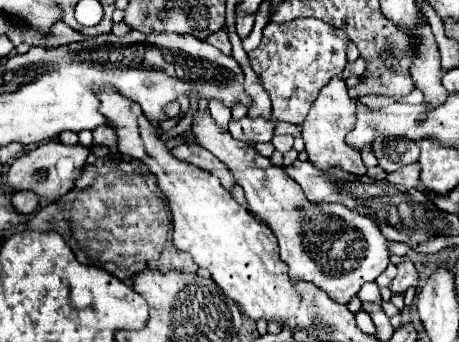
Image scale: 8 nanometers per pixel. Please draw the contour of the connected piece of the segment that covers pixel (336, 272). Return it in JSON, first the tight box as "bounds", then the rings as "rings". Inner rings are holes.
{"bounds":[190,109,390,305],"rings":[[[208,109],[194,113],[194,121],[192,121],[190,131],[192,131],[192,135],[194,135],[198,145],[202,145],[214,157],[218,157],[222,163],[228,165],[228,169],[236,177],[238,185],[244,189],[248,205],[252,207],[252,211],[260,219],[264,219],[268,223],[268,227],[272,229],[272,233],[278,239],[280,257],[288,265],[288,269],[290,269],[288,275],[292,277],[292,281],[312,283],[318,289],[326,291],[328,297],[332,297],[332,301],[348,305],[350,299],[358,295],[358,291],[360,291],[360,287],[364,283],[376,281],[376,277],[388,267],[388,263],[390,263],[390,249],[388,249],[390,241],[380,233],[378,225],[372,219],[368,219],[368,217],[364,217],[364,215],[360,215],[360,213],[356,213],[356,211],[352,211],[352,209],[348,209],[344,205],[312,203],[312,201],[308,201],[304,191],[302,191],[302,187],[296,181],[292,181],[292,177],[286,175],[282,167],[272,165],[270,159],[260,155],[260,153],[256,153],[254,147],[250,147],[248,143],[236,141],[228,131],[222,131],[212,121]]]}

